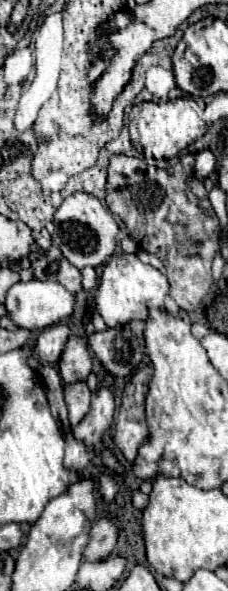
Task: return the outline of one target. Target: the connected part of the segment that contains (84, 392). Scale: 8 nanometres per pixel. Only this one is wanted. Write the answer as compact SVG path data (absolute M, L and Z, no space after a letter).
M85 381L65 385L65 403L69 409L69 421L73 427L87 415L89 399L91 399L91 391Z

